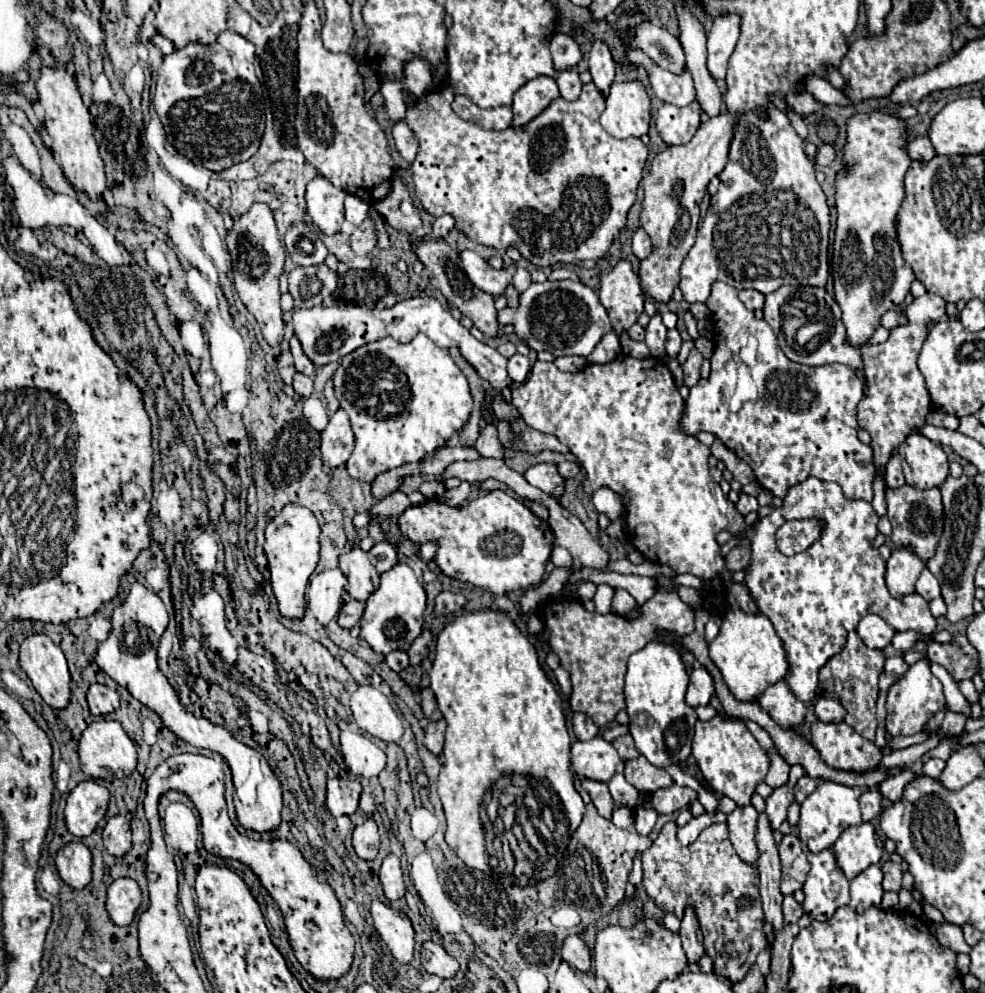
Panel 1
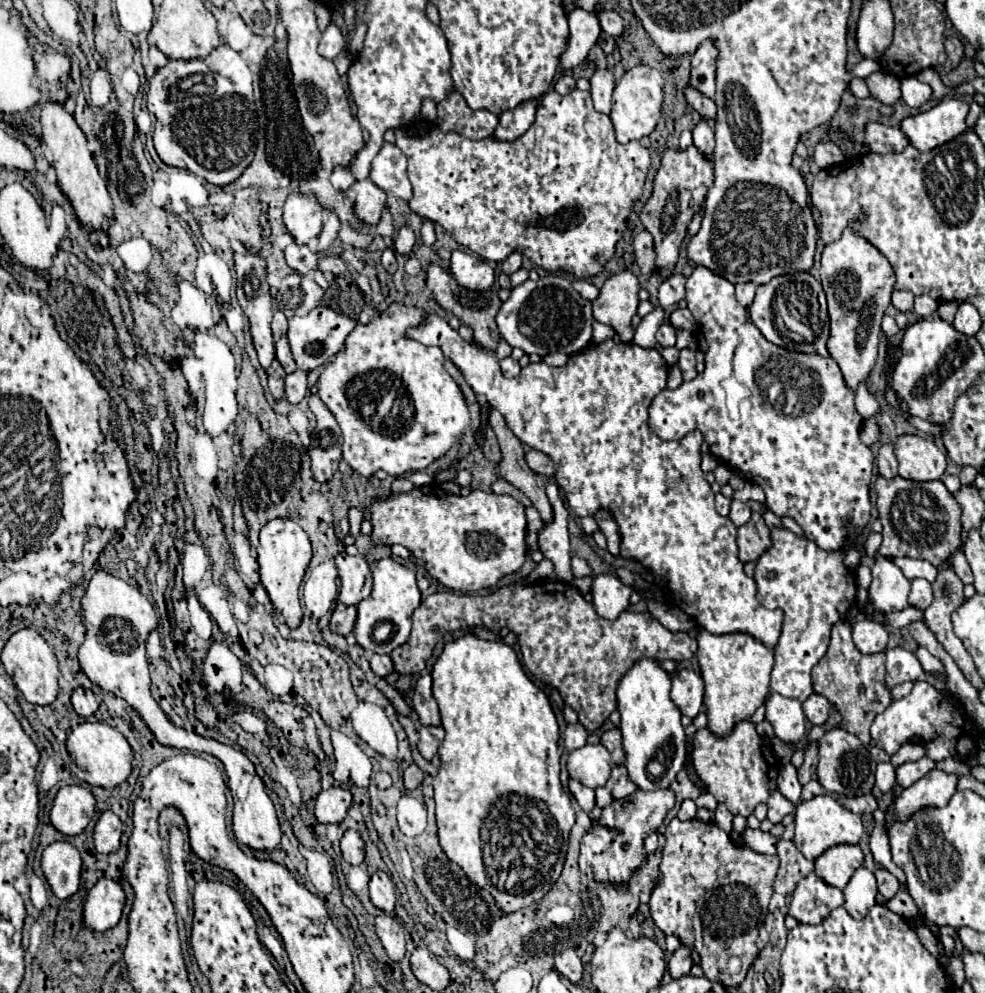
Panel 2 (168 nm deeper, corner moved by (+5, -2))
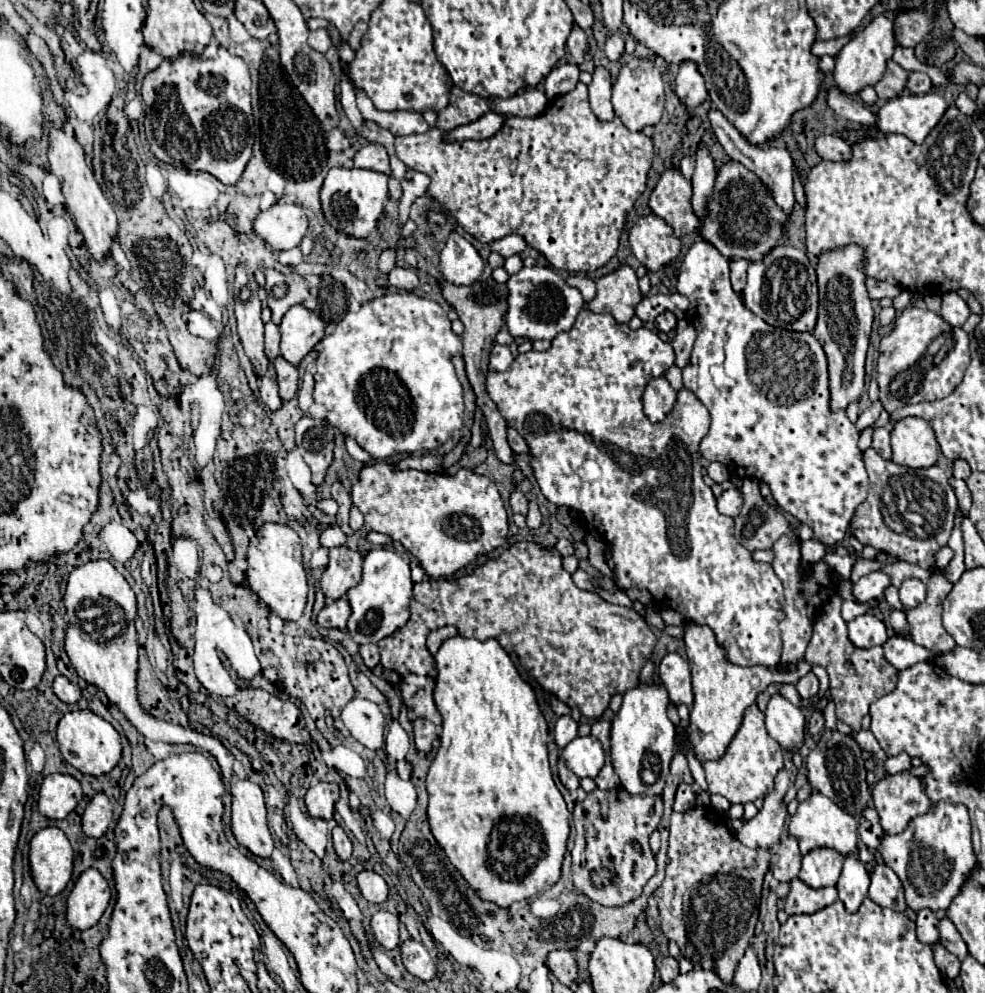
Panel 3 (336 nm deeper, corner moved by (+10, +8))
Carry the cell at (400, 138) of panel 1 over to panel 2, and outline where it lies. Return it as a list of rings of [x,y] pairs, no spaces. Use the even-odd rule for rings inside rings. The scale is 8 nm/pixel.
[[[385,144],[371,164],[369,178],[387,194],[409,202],[413,198],[411,182],[407,178],[407,158],[397,146]]]

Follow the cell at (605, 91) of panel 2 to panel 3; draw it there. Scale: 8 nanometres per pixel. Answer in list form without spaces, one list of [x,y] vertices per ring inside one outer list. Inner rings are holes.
[[[598,66],[592,74],[592,82],[588,86],[590,92],[590,106],[592,112],[600,118],[600,120],[612,120],[614,118],[614,110],[610,104],[610,74],[604,66]]]

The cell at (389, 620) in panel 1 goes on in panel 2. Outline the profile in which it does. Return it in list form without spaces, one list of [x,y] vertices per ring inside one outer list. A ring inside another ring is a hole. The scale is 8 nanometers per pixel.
[[[383,558],[373,570],[373,590],[371,596],[357,604],[357,622],[353,634],[357,644],[369,652],[389,654],[391,650],[403,646],[411,634],[411,614],[421,602],[421,592],[415,582],[415,572],[395,562],[393,558]]]

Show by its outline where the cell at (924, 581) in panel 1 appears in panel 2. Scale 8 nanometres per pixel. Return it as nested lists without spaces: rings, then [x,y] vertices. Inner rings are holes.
[[[913,580],[911,582],[911,592],[909,592],[909,604],[913,608],[925,610],[929,604],[933,602],[933,594],[931,594],[931,584],[927,580]]]

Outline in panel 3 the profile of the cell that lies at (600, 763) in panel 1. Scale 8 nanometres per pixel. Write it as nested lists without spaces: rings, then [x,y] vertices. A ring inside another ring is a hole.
[[[594,736],[574,738],[566,748],[562,748],[562,758],[578,778],[596,778],[604,766],[604,750]]]

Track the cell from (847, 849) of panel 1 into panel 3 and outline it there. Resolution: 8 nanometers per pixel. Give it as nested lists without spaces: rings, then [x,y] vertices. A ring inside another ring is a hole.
[[[822,848],[812,850],[802,858],[802,870],[798,874],[800,880],[810,884],[812,888],[824,888],[824,886],[836,886],[838,876],[842,872],[842,854],[838,850]]]

